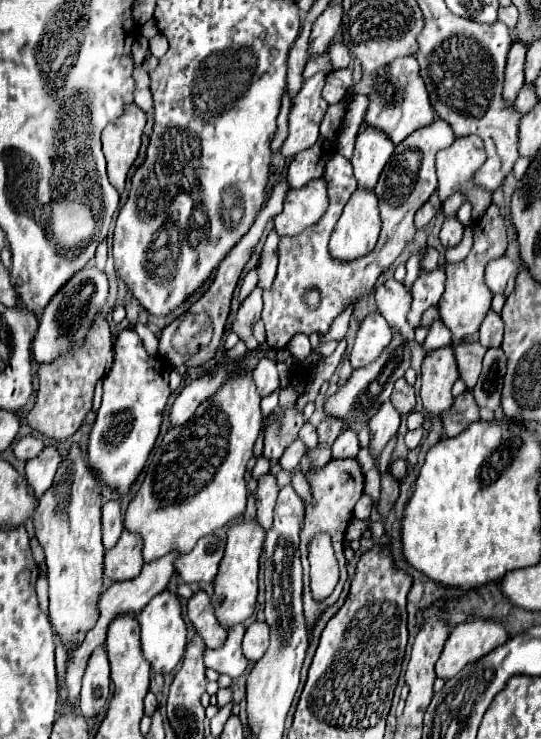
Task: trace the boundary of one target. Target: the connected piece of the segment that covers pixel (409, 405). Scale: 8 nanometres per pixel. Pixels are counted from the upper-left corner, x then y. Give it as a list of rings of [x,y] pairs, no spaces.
[[[404,378],[396,380],[394,390],[392,390],[392,396],[390,396],[390,402],[394,404],[394,408],[396,408],[400,414],[408,414],[408,412],[414,410],[414,406],[416,406],[414,386],[410,386]]]

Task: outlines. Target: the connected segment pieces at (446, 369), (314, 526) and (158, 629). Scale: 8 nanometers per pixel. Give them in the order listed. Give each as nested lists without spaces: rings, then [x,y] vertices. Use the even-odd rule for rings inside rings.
[[[452,348],[434,350],[424,358],[420,372],[420,380],[422,380],[420,398],[430,418],[440,416],[452,408],[454,404],[452,386],[460,378],[456,366],[458,364],[454,360]]]
[[[344,458],[344,460],[330,460],[326,464],[324,470],[320,470],[318,474],[308,474],[308,482],[312,486],[314,498],[316,498],[316,506],[308,506],[306,508],[306,520],[302,526],[302,538],[300,538],[300,552],[304,552],[304,548],[308,550],[310,540],[314,538],[314,534],[318,532],[326,532],[332,538],[334,550],[336,550],[336,560],[340,562],[340,582],[338,588],[344,586],[346,582],[346,560],[344,560],[344,552],[342,552],[342,540],[344,540],[344,532],[346,526],[352,518],[354,506],[360,500],[362,492],[364,492],[364,472],[360,470],[360,464],[356,458]]]
[[[170,590],[160,592],[138,614],[138,622],[140,622],[140,630],[142,630],[144,658],[152,664],[154,672],[166,672],[166,674],[172,672],[176,668],[176,664],[182,660],[182,656],[184,656],[186,634],[188,634],[186,622],[182,618],[182,604],[180,604],[178,596],[174,596]]]

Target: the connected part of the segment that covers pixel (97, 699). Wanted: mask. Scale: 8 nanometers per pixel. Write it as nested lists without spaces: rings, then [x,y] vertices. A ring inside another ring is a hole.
[[[96,648],[88,660],[88,666],[82,676],[80,692],[80,710],[82,716],[96,716],[106,704],[110,694],[110,664],[104,648]]]

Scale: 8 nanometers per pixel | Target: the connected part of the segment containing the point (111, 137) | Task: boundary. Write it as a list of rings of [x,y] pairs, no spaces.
[[[130,104],[124,110],[124,114],[116,122],[110,122],[102,132],[108,176],[114,188],[118,190],[118,194],[124,192],[128,170],[138,156],[144,124],[146,124],[146,114],[138,106]]]

